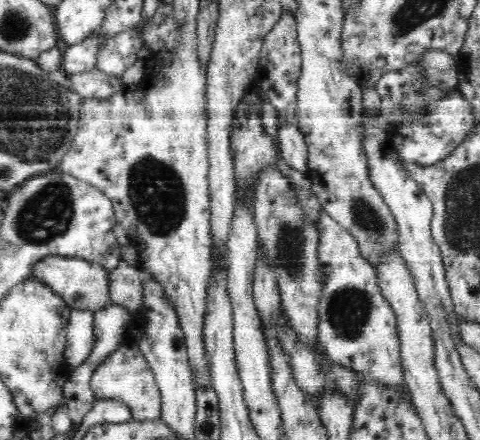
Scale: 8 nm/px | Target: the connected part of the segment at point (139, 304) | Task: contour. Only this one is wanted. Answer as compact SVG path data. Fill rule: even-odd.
M122 260L118 266L109 271L109 295L111 302L120 304L132 316L143 311L143 283L145 282L144 272L138 266L128 265Z

